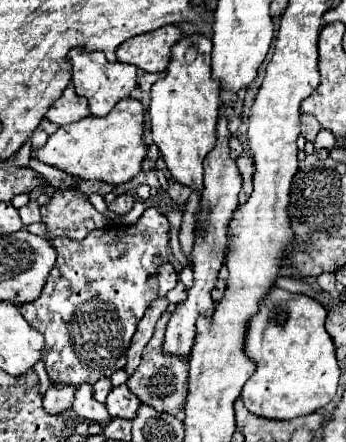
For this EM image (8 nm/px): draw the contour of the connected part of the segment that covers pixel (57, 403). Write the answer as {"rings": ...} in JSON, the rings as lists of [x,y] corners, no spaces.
{"rings":[[[49,384],[45,396],[43,396],[43,408],[49,412],[49,414],[61,414],[65,412],[67,408],[71,408],[73,404],[73,394],[75,394],[75,388],[71,386],[55,386],[55,384]]]}

